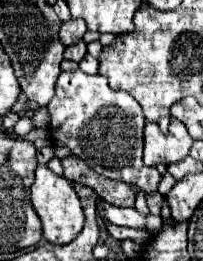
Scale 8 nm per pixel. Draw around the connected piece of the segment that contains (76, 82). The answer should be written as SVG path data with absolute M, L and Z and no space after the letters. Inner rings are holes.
M81 70L61 72L55 84L55 96L47 104L51 114L51 136L57 146L69 146L71 152L83 158L97 174L137 184L143 192L155 192L161 174L141 160L145 116L137 100L121 90L109 88L105 76L89 76ZM103 108L115 108L113 114L103 116Z

